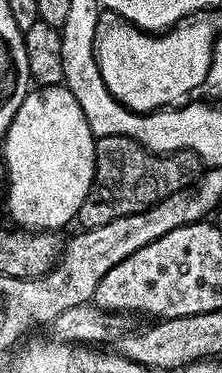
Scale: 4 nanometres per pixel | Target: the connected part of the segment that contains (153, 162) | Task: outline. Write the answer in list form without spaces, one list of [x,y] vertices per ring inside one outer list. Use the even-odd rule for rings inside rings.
[[[101,136],[96,141],[94,182],[86,202],[80,207],[79,227],[106,226],[106,222],[114,222],[114,218],[150,210],[150,206],[162,202],[162,198],[170,198],[170,194],[193,187],[201,168],[201,161],[187,152],[157,154],[129,136]]]

